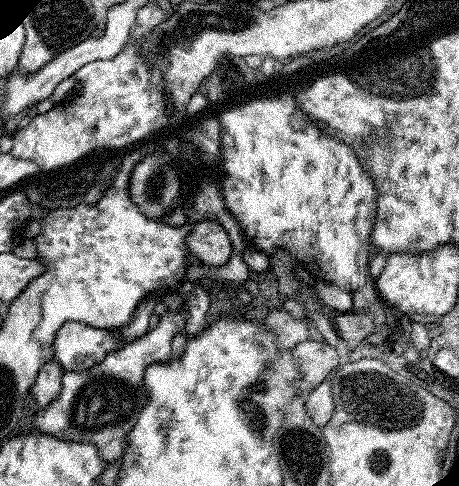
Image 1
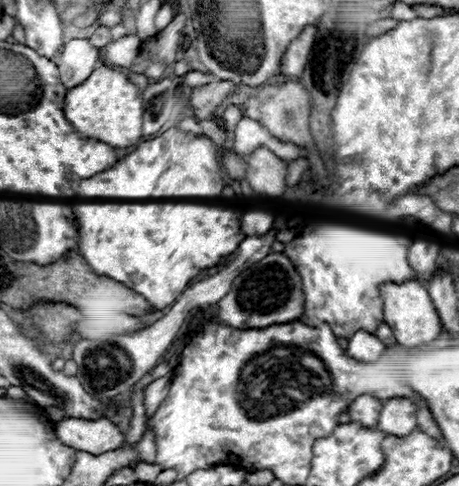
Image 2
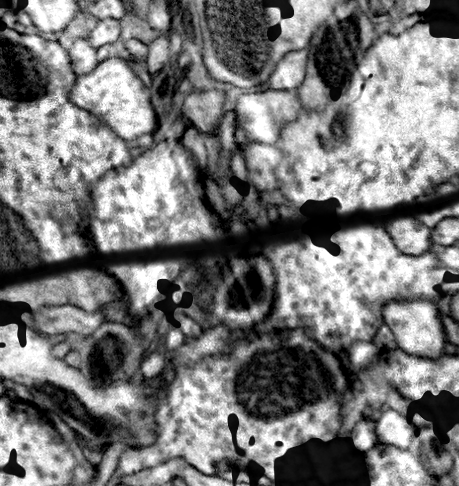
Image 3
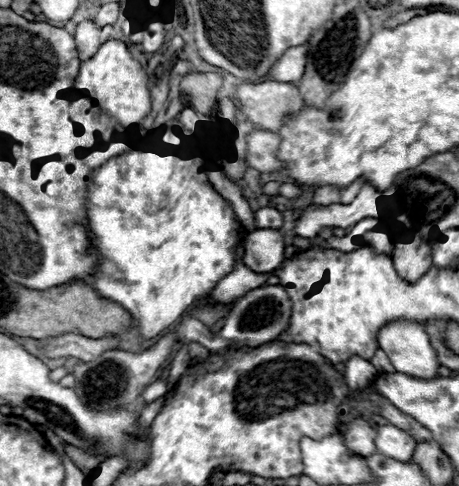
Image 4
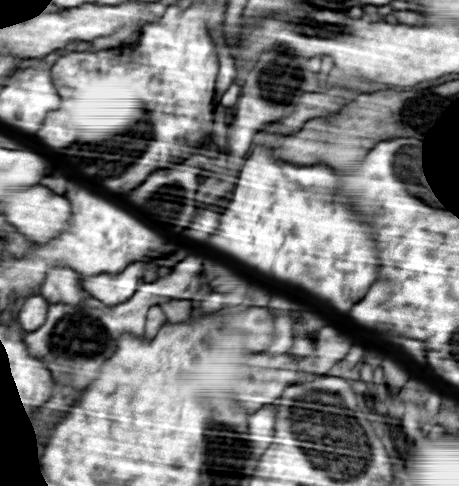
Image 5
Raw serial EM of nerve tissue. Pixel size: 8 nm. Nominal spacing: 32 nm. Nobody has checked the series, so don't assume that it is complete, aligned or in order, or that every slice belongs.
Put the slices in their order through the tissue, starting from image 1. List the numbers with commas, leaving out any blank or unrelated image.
1, 3, 4, 5, 2

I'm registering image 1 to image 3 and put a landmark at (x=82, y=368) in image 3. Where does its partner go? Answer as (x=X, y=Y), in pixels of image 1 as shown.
(x=243, y=59)

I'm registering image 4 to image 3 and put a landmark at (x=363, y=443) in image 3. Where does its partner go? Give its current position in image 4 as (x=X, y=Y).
(x=362, y=451)

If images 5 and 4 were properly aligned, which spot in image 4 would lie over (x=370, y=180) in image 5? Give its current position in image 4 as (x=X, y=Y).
(x=64, y=259)

